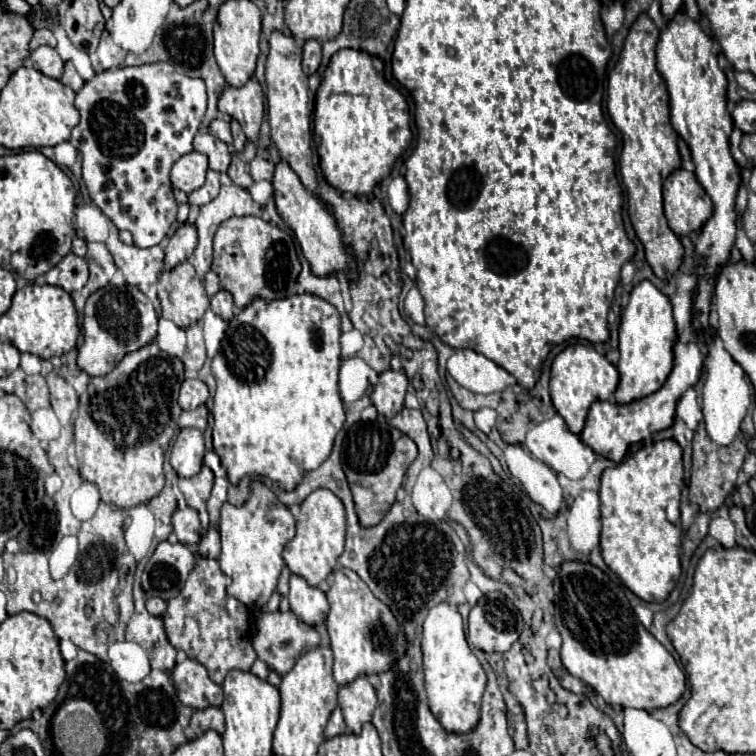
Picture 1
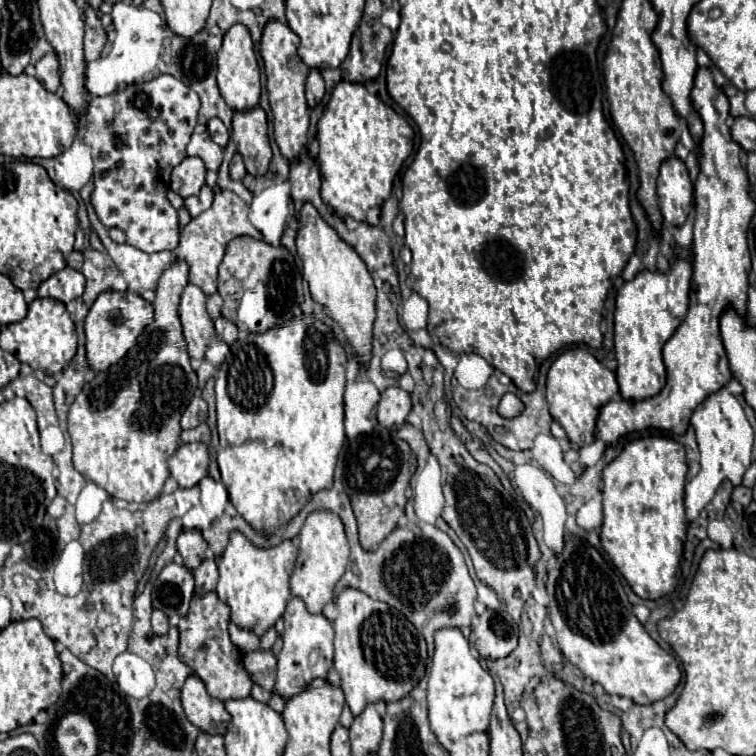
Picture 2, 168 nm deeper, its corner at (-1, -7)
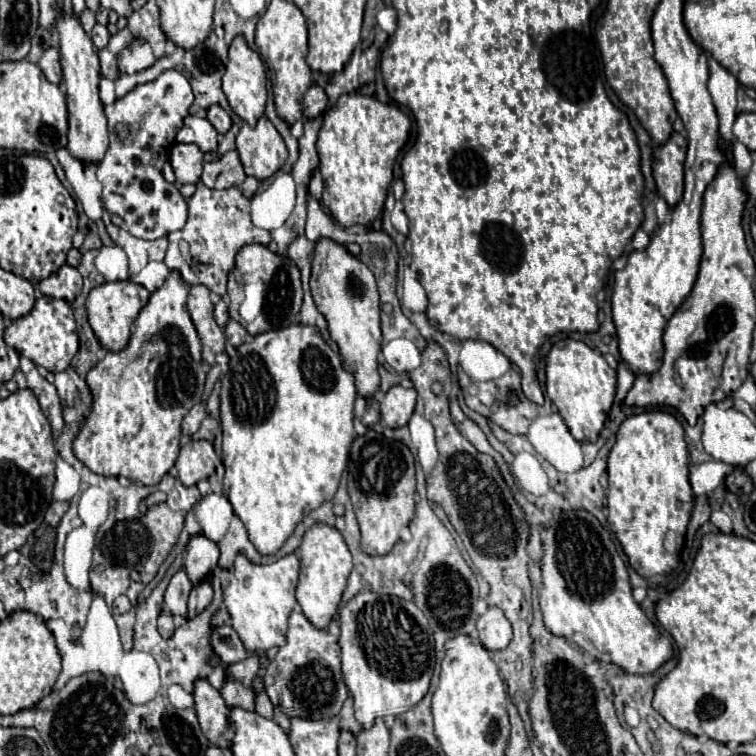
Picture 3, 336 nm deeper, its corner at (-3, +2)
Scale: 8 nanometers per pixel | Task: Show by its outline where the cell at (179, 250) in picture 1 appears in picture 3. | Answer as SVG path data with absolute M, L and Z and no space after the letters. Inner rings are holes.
M169 271L163 285L149 297L147 305L135 319L135 329L127 347L117 353L105 353L105 357L87 373L87 385L93 401L77 437L73 439L73 453L93 473L103 477L125 477L141 485L155 485L175 465L183 415L201 399L205 383L201 341L187 313L187 293L189 285L183 283L179 271Z

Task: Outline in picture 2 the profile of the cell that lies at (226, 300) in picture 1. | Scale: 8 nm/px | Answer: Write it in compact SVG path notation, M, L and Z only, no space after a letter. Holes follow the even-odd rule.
M223 316L215 320L215 330L217 330L217 336L219 336L225 344L229 344L229 346L231 346L231 344L237 340L237 336L239 336L237 326L235 326L231 320L225 320Z

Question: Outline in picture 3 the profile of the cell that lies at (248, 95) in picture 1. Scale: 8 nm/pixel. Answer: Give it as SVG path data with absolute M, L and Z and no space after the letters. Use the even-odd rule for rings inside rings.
M263 115L255 127L243 123L237 133L237 153L247 175L271 177L287 161L287 147L273 123Z

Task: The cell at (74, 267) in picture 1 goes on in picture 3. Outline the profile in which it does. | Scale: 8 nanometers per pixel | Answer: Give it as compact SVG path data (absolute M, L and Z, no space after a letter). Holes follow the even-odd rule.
M63 265L63 267L59 267L59 271L51 273L47 279L43 279L39 283L39 289L43 295L65 299L67 303L73 303L75 297L79 295L79 291L83 289L83 277L79 275L79 271L75 267Z

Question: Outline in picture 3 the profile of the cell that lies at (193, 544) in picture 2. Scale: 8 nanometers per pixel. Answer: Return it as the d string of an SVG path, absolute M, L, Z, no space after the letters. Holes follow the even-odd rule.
M193 535L185 549L185 571L191 579L191 583L203 581L207 575L211 575L213 567L219 559L219 547L205 535Z

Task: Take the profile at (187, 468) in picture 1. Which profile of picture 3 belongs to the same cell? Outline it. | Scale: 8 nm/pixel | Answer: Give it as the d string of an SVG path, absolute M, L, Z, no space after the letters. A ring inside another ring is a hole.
M187 441L179 449L179 457L175 461L183 485L195 485L199 479L207 479L215 471L215 459L217 455L211 441Z

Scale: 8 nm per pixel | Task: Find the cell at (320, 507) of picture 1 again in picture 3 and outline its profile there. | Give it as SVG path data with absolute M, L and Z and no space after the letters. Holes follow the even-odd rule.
M315 523L311 529L305 531L297 553L301 559L297 601L303 609L303 613L317 627L327 627L331 615L337 611L337 607L341 603L341 595L347 585L347 575L353 569L349 547L347 547L343 535L335 527L327 527L325 523Z

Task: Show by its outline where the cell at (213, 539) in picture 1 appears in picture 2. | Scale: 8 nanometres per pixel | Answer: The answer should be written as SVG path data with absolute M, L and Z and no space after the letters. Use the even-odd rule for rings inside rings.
M203 560L203 564L193 570L195 576L195 594L205 596L207 592L213 592L217 586L217 564L213 560Z

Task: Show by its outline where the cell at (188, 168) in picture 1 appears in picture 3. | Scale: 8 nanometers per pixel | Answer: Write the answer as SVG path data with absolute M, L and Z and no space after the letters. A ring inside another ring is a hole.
M175 143L171 149L171 167L175 171L177 183L197 183L203 171L203 153L195 145Z

